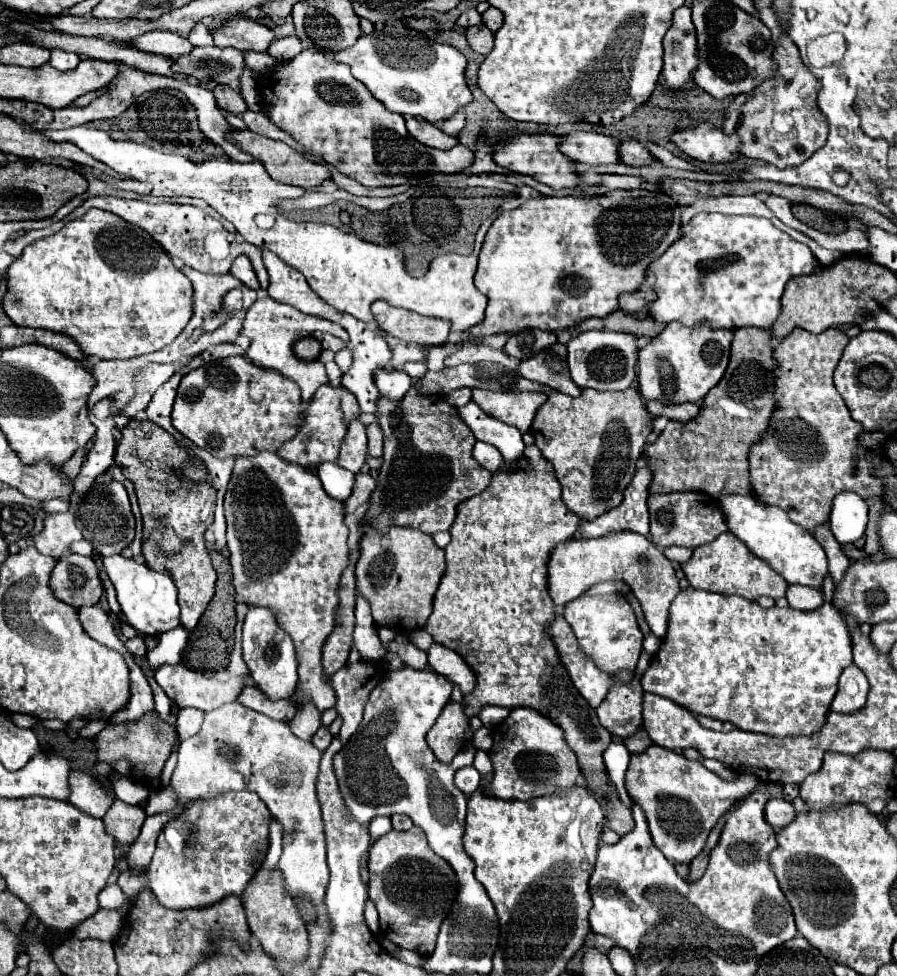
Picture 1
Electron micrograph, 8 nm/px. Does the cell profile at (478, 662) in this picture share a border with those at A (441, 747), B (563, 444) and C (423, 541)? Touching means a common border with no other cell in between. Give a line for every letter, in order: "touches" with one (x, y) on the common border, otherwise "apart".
A: touches (464, 711)
B: touches (557, 481)
C: touches (437, 588)

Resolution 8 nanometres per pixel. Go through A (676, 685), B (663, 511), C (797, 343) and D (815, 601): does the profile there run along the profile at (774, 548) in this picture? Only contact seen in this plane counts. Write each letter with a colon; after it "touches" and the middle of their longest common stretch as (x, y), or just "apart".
A: touches (823, 580)
B: touches (722, 514)
C: touches (782, 509)
D: touches (805, 585)

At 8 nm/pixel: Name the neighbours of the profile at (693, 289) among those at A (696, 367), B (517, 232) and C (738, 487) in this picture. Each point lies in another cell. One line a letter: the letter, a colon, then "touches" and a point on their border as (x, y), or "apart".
A: touches (698, 324)
B: touches (659, 257)
C: touches (752, 327)

